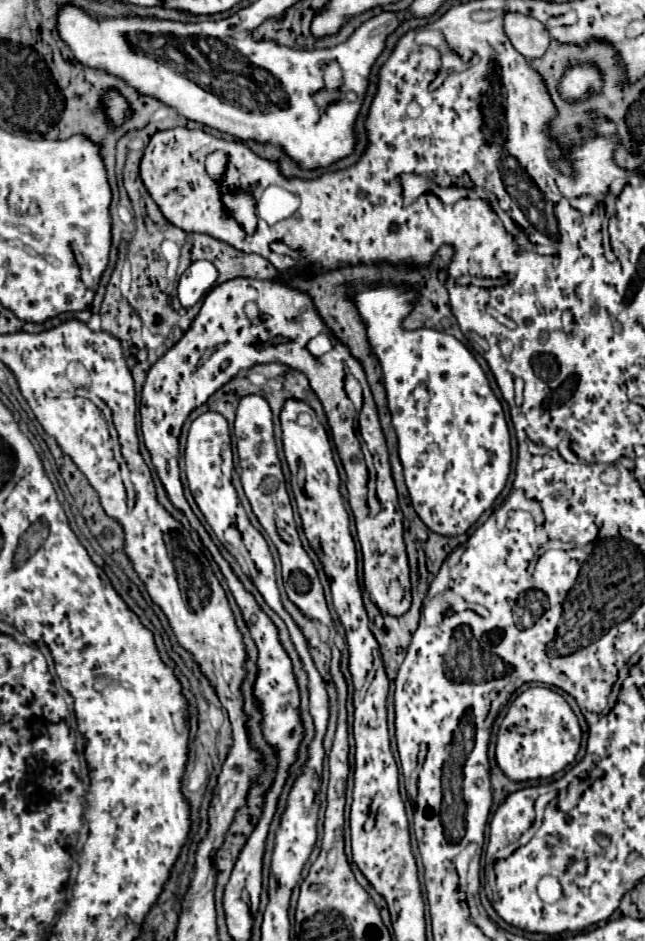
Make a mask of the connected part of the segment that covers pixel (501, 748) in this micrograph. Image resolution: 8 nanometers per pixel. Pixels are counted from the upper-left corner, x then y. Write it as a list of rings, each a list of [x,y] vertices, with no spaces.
[[[529,688],[519,694],[507,710],[497,734],[497,764],[513,782],[549,778],[575,760],[581,742],[577,716],[565,698],[549,688]]]

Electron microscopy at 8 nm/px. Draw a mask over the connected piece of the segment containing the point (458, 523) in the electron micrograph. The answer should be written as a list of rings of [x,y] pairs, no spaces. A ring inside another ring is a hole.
[[[395,286],[361,288],[353,298],[367,324],[369,342],[383,368],[383,384],[387,390],[389,412],[399,440],[399,458],[413,508],[429,530],[443,536],[463,534],[495,502],[511,472],[509,428],[501,402],[493,394],[475,356],[469,350],[463,350],[463,344],[457,338],[441,330],[407,332],[401,328],[401,320],[415,302],[413,290]]]

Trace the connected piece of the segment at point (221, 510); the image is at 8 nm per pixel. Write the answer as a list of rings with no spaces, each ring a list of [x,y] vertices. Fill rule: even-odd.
[[[205,412],[197,420],[193,420],[187,436],[185,448],[185,474],[189,482],[189,490],[203,512],[207,524],[213,528],[215,536],[221,540],[223,532],[229,526],[241,530],[241,502],[231,484],[233,474],[233,458],[231,458],[231,440],[227,420],[217,412]]]

